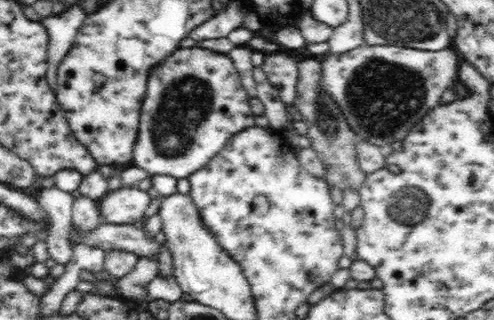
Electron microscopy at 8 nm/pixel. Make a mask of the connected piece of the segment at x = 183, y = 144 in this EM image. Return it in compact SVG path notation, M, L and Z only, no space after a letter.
M198 46L176 49L176 52L166 56L164 62L150 70L147 81L132 164L144 169L149 176L163 174L177 179L188 178L192 172L204 168L208 160L214 158L232 136L256 124L257 116L251 110L248 91L243 88L241 76L232 59L224 53L212 52Z

